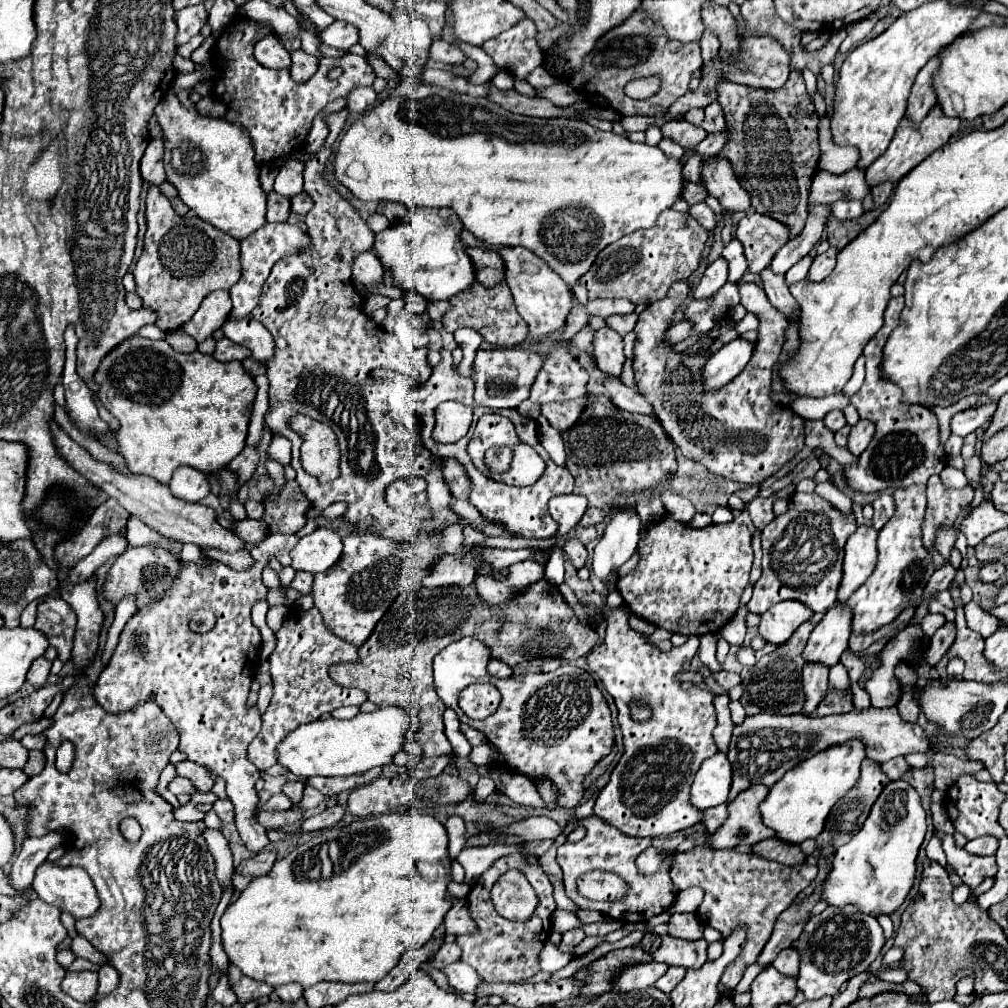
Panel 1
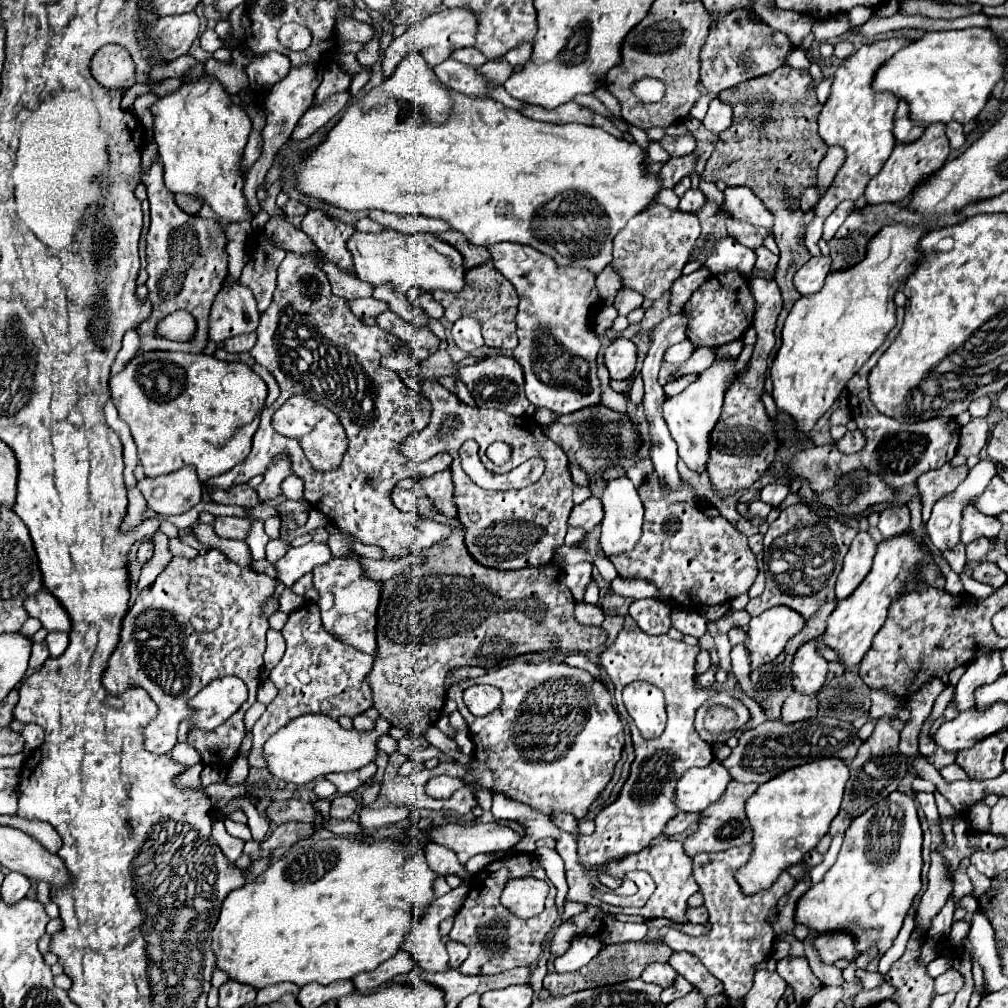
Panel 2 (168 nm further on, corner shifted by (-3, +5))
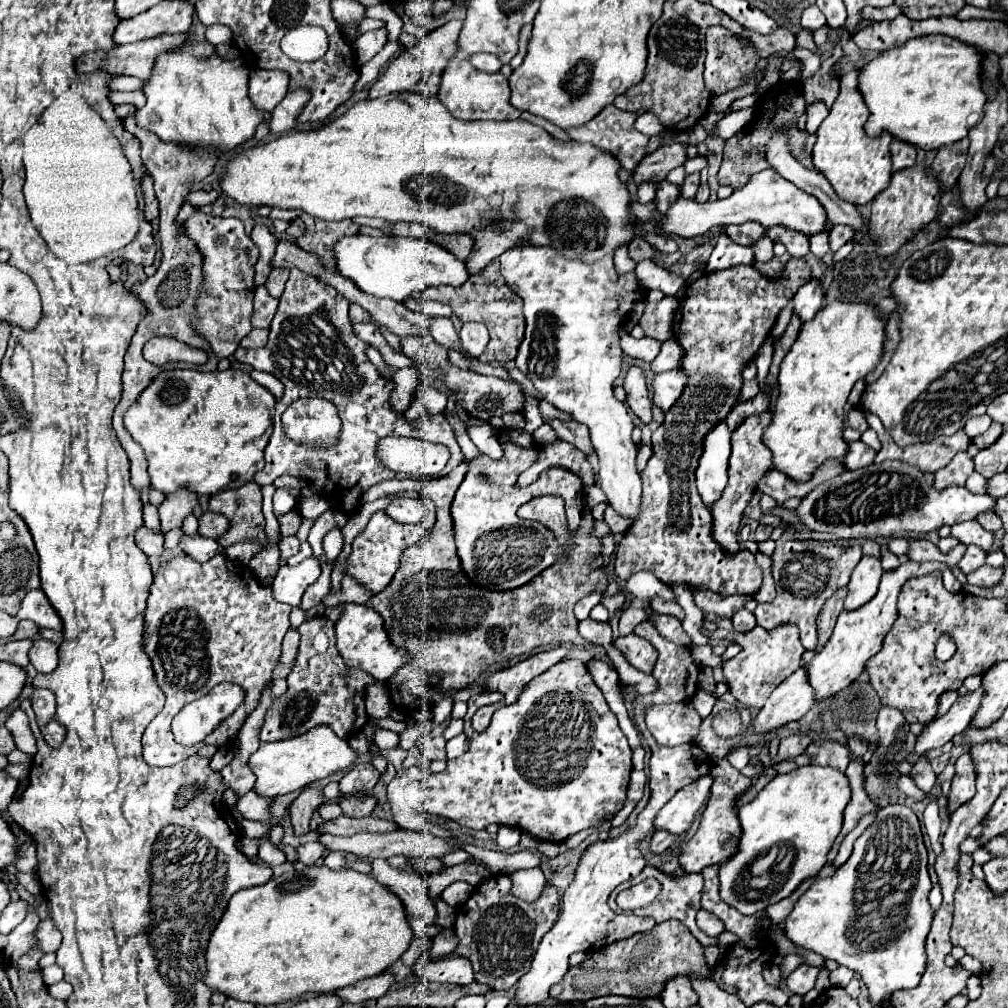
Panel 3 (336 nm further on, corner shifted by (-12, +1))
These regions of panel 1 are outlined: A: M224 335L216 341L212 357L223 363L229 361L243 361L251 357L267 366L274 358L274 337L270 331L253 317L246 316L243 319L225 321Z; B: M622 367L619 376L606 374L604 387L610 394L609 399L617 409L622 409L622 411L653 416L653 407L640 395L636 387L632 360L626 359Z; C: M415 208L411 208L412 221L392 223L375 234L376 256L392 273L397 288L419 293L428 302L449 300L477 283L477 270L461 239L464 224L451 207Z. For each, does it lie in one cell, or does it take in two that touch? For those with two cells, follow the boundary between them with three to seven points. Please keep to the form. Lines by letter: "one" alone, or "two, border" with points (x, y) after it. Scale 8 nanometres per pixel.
A: two, border (223, 336), (245, 346), (251, 356)
B: two, border (619, 376), (627, 386), (639, 392)
C: one

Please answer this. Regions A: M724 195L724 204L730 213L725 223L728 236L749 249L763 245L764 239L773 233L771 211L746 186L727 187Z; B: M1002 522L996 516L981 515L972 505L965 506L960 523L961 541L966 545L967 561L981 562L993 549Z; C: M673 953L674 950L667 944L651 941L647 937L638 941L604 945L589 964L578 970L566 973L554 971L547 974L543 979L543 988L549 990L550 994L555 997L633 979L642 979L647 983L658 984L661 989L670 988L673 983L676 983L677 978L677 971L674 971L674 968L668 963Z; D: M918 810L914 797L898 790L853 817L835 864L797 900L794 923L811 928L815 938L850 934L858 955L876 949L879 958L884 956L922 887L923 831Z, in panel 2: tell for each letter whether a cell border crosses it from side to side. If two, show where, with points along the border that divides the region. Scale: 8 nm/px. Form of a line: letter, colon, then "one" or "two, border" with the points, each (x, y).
A: two, border (730, 217), (732, 216), (739, 220), (749, 221), (754, 225), (762, 226), (769, 233)
B: two, border (993, 539), (980, 537), (966, 545)
C: two, border (667, 963), (654, 962), (650, 964), (641, 972), (640, 978)
D: one

